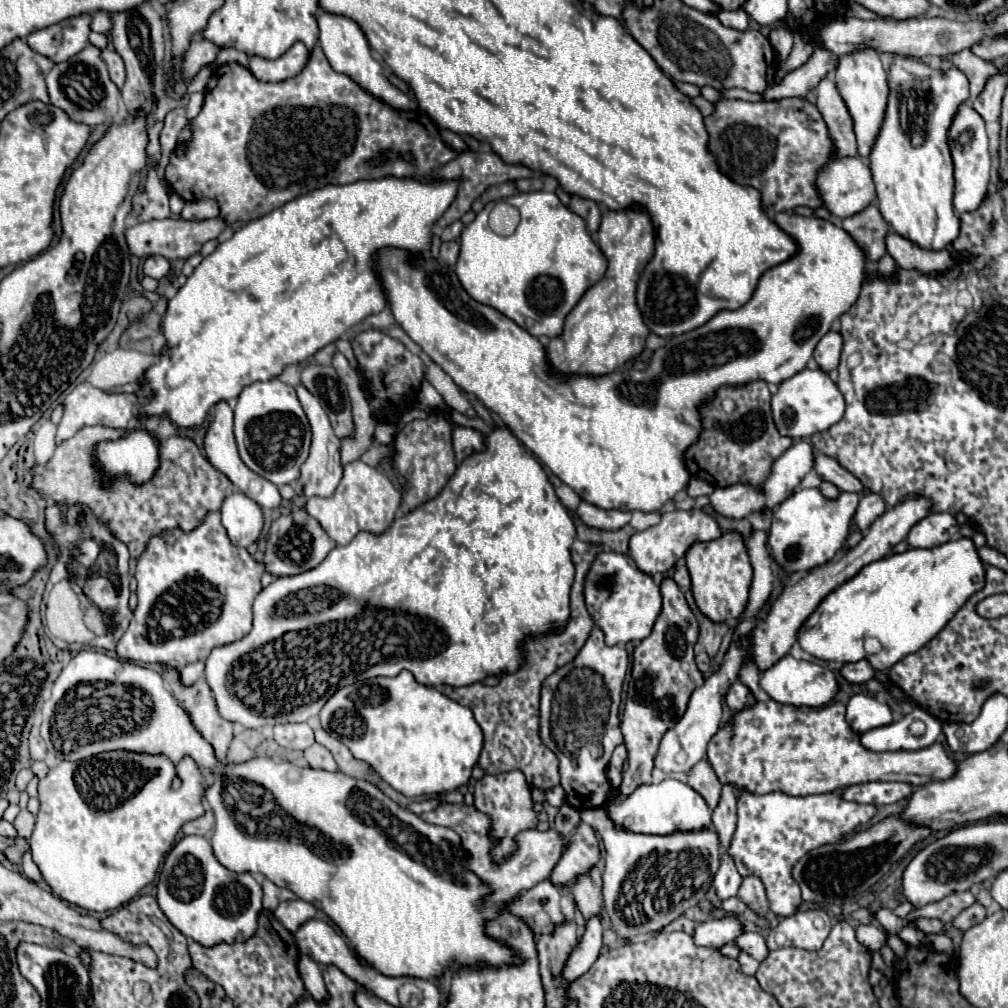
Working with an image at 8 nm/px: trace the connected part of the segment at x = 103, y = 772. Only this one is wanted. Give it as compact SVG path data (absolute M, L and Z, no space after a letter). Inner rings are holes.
M126 750L100 752L98 756L68 762L62 760L40 780L40 812L36 816L34 834L30 838L32 858L38 864L44 880L56 896L90 912L110 912L130 902L146 884L150 884L166 854L176 844L176 836L190 820L204 816L202 798L208 784L194 762L184 756L174 764L164 754L136 754ZM174 778L180 778L180 788L172 788Z

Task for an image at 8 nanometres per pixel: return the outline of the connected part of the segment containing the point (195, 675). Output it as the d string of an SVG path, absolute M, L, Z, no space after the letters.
M196 662L196 664L188 664L180 670L180 682L184 686L194 686L200 678L204 676L204 662Z

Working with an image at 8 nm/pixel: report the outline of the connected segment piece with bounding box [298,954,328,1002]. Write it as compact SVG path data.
M306 954L300 956L298 960L298 972L304 980L304 986L308 990L308 994L316 1000L326 1000L328 998L328 992L324 988L324 980L322 980L322 972L320 972L320 966Z

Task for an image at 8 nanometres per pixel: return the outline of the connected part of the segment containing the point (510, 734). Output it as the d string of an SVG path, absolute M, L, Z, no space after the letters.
M590 546L590 552L580 556L572 552L572 562L576 566L576 578L572 584L572 594L570 594L570 622L560 634L548 634L548 636L532 636L524 640L522 652L524 652L524 664L516 674L502 676L496 686L486 686L486 684L470 684L462 688L454 686L442 686L442 694L448 698L468 706L474 712L476 722L480 724L484 732L484 748L478 760L478 766L484 768L486 774L496 774L496 772L508 772L508 770L522 770L526 774L526 782L530 788L540 788L540 790L550 790L560 784L558 776L558 758L556 754L546 748L538 736L538 706L540 706L540 686L542 682L560 666L564 666L576 652L584 646L584 640L588 638L594 622L584 606L584 594L582 594L582 584L584 576L588 572L588 564L592 564L592 556L600 552L602 548Z

